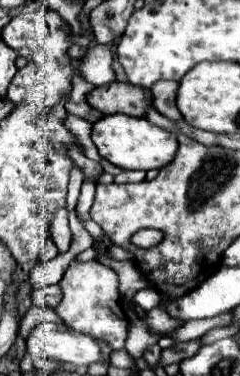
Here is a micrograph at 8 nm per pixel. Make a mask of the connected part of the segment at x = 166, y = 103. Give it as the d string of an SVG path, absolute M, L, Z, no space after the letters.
M155 83L155 87L151 87L153 93L153 105L155 109L165 115L171 121L179 121L181 113L175 107L175 93L177 93L177 85L179 83Z

